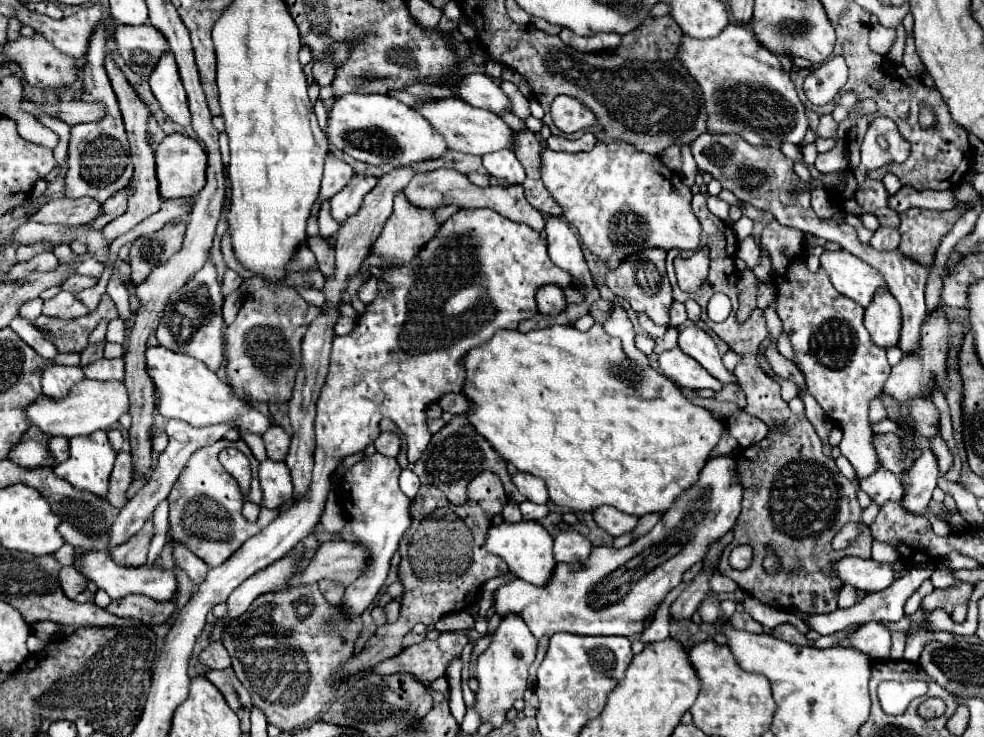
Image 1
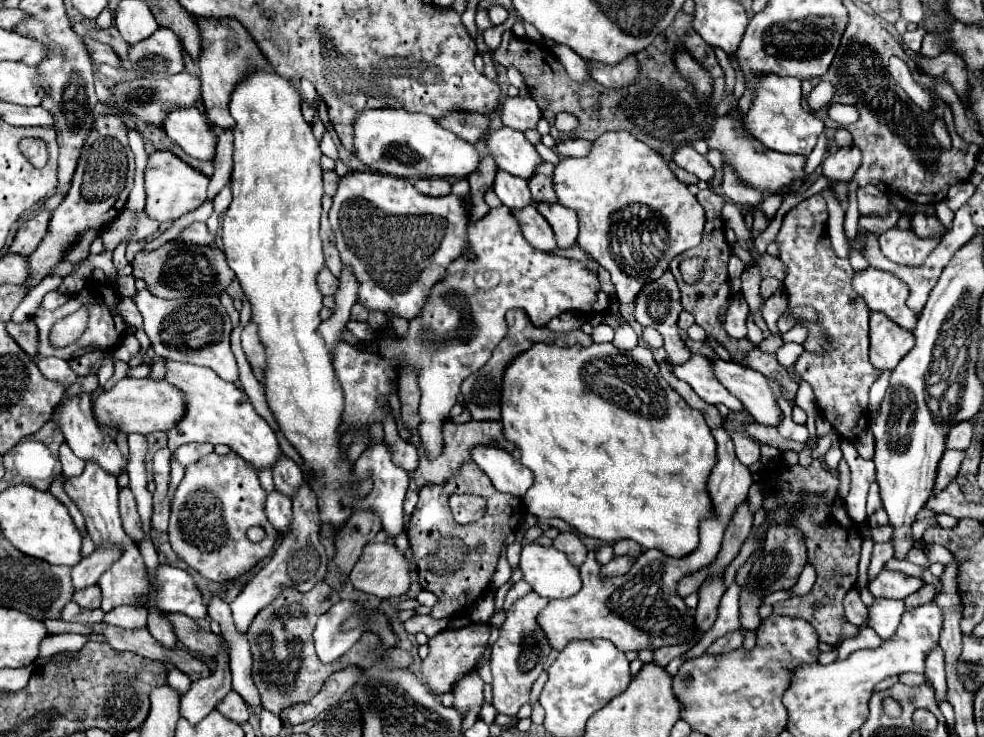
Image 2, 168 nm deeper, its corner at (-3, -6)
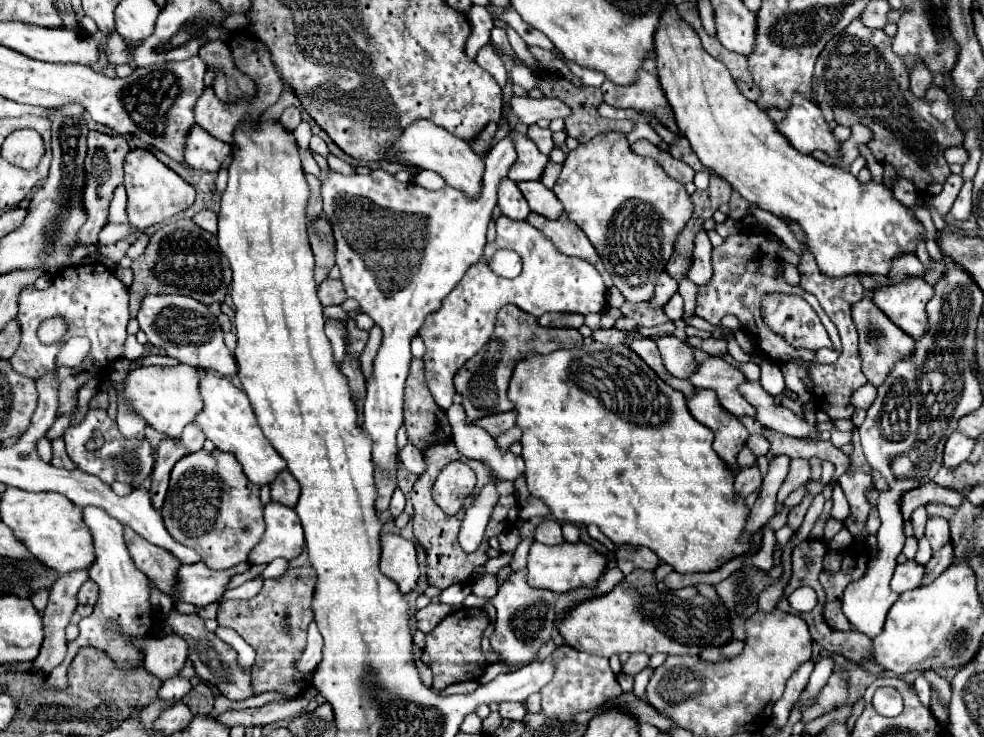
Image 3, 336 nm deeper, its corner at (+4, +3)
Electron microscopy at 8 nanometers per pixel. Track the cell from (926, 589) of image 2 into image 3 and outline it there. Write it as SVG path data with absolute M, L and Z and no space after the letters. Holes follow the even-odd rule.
M946 544L940 552L936 552L932 556L932 560L926 564L926 572L924 572L924 580L922 584L932 584L952 562L952 544Z

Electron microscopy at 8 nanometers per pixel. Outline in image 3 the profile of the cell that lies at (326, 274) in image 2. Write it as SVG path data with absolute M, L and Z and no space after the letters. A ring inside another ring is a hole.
M326 278L320 286L318 286L318 298L324 306L328 304L340 304L342 300L346 300L346 292L342 286L342 280L332 280Z

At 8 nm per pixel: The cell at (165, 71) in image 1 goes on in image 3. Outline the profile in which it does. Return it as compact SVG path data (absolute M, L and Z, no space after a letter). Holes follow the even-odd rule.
M194 124L184 138L184 160L192 168L216 172L220 162L230 156L232 146L210 136L202 126Z

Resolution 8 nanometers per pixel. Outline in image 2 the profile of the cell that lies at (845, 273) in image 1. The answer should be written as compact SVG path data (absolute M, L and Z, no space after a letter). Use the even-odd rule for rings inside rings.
M869 267L867 271L855 273L853 289L865 299L871 311L885 313L899 327L909 329L909 333L915 331L917 313L911 307L907 307L909 289L907 289L907 283L903 283L899 277L895 277L893 273Z

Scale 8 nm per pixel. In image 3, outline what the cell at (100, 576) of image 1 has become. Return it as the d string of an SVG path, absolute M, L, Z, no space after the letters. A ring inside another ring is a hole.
M202 562L196 564L180 564L176 572L176 590L172 598L176 602L188 602L194 606L206 606L212 602L218 602L220 596L224 594L224 588L230 580L230 576L240 574L248 570L250 564L240 564L232 570L210 570Z

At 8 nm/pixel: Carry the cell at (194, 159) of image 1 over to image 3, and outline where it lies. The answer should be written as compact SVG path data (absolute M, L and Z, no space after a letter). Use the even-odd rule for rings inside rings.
M134 148L124 162L124 186L128 192L128 220L132 228L144 230L192 206L196 190L180 174L162 164L150 150Z

